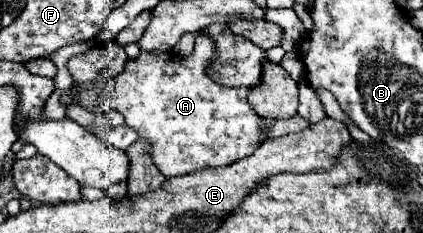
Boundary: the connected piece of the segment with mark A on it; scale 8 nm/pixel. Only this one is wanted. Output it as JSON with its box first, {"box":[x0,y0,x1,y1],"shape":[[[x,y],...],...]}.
{"box":[104,34,260,176],"shape":[[[206,34],[196,36],[196,48],[190,56],[174,52],[140,52],[136,60],[128,60],[122,74],[116,76],[116,88],[104,102],[108,110],[124,116],[126,124],[136,128],[140,136],[152,142],[152,160],[166,176],[182,176],[214,166],[228,166],[250,156],[260,146],[260,118],[248,102],[248,88],[226,88],[208,78],[206,68],[214,58],[214,42]]]}

